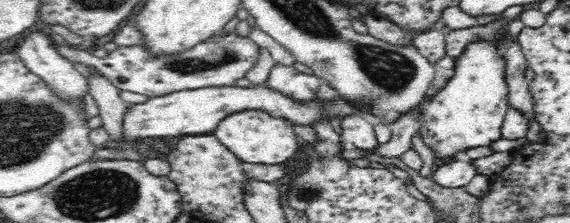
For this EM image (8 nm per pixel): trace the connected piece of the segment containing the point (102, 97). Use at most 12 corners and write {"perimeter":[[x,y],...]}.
{"perimeter":[[95,70],[86,80],[110,140],[121,132],[128,104]]}

